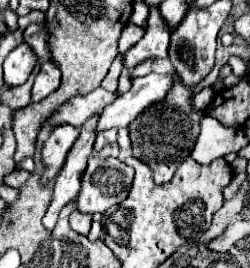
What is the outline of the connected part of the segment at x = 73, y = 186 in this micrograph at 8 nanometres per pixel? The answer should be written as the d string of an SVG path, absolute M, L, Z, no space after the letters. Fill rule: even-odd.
M91 116L83 126L81 126L81 134L77 138L77 142L73 144L73 148L67 154L67 160L55 180L55 192L53 192L53 200L51 206L47 210L47 214L43 216L43 226L45 228L53 228L57 222L57 216L61 212L61 208L71 202L73 198L77 198L79 190L81 190L81 176L85 172L85 160L89 160L89 156L93 154L93 144L97 138L97 116Z

